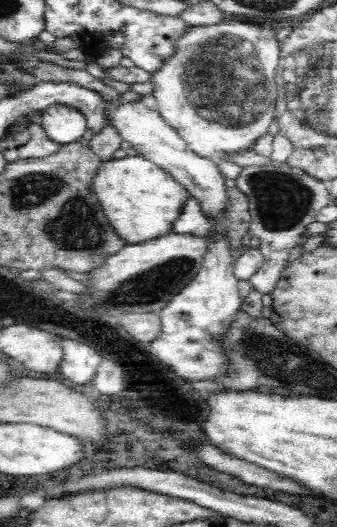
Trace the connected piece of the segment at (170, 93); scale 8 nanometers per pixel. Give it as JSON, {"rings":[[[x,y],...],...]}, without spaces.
{"rings":[[[240,20],[216,27],[196,27],[178,40],[176,53],[159,72],[151,75],[157,111],[199,158],[217,165],[221,161],[231,161],[233,155],[252,150],[256,141],[268,133],[278,107],[276,31],[277,25],[255,26]]]}

